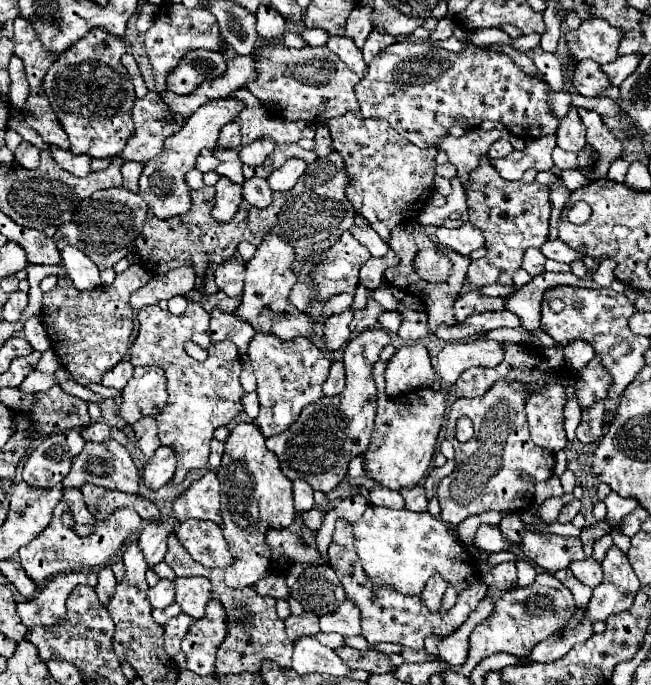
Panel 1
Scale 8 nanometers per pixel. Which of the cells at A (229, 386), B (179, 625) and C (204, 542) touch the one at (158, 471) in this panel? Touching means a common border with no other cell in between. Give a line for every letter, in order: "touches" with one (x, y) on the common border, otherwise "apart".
A: touches (176, 458)
B: apart
C: apart

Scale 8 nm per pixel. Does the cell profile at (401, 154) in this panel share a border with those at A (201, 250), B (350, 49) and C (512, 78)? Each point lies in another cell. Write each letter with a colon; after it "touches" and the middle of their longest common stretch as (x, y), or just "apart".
A: touches (347, 181)
B: apart
C: touches (397, 131)

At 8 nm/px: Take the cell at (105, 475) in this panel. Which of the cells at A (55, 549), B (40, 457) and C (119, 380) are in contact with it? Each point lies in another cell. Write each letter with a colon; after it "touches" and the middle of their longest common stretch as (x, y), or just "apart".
A: touches (72, 487)
B: touches (71, 461)
C: apart

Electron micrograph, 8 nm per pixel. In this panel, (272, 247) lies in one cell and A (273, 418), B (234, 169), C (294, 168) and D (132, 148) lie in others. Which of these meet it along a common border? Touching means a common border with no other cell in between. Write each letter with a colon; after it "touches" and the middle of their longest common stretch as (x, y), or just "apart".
A: touches (282, 339)
B: apart
C: apart
D: apart

